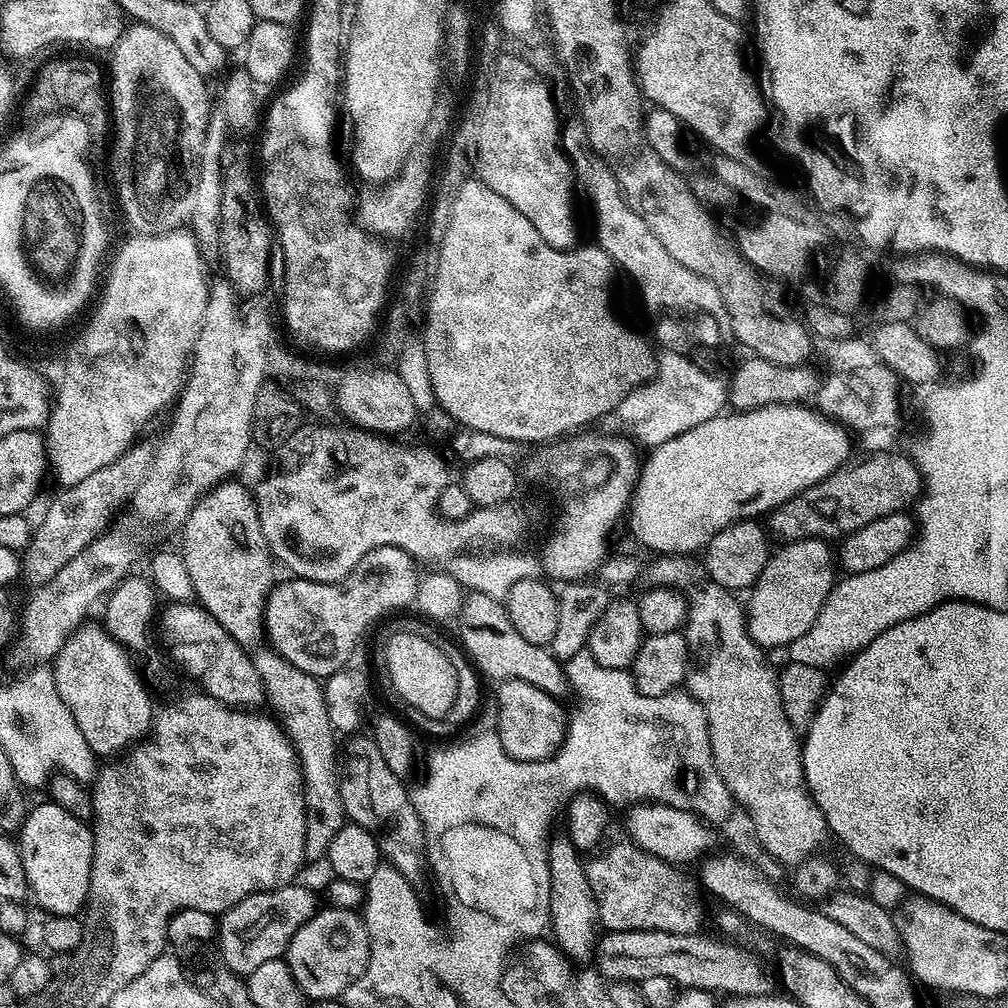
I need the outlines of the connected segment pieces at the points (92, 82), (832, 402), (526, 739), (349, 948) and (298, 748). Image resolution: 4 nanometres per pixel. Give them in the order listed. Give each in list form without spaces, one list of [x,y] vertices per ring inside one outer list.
[[[52,60],[40,68],[32,89],[28,92],[28,108],[35,114],[71,114],[80,116],[86,122],[89,133],[109,131],[110,104],[106,99],[106,76],[92,60]]]
[[[871,362],[861,369],[825,375],[814,400],[819,411],[831,416],[833,420],[839,420],[845,428],[876,432],[879,428],[892,428],[899,422],[900,388],[902,381],[895,372],[891,372],[885,364]]]
[[[506,680],[499,685],[500,693],[496,696],[496,724],[494,730],[500,736],[506,754],[516,760],[534,762],[549,760],[556,755],[560,745],[564,743],[566,731],[566,712],[557,697],[546,694],[546,690],[538,690],[530,682]]]
[[[321,907],[290,938],[286,959],[298,986],[309,1001],[343,997],[345,990],[356,981],[368,965],[368,931],[363,919],[356,912]]]
[[[263,647],[258,649],[257,652],[253,651],[251,653],[254,670],[258,670],[258,678],[262,678],[267,707],[273,708],[271,711],[274,713],[275,719],[288,736],[292,749],[296,751],[296,758],[300,761],[300,777],[304,779],[304,817],[306,818],[304,859],[308,862],[311,862],[311,860],[323,861],[330,850],[330,842],[334,842],[338,830],[342,830],[346,823],[342,794],[340,793],[342,772],[338,764],[336,768],[336,739],[338,739],[338,733],[332,727],[330,714],[326,714],[323,683],[317,677],[298,670],[298,666],[286,662],[286,658],[279,656],[271,647]]]

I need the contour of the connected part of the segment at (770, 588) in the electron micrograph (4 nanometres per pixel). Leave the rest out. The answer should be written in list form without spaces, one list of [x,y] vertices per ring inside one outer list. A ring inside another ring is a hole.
[[[798,540],[785,543],[768,557],[762,574],[747,593],[746,625],[752,641],[765,650],[783,649],[793,644],[810,626],[832,592],[834,552],[823,540]]]

